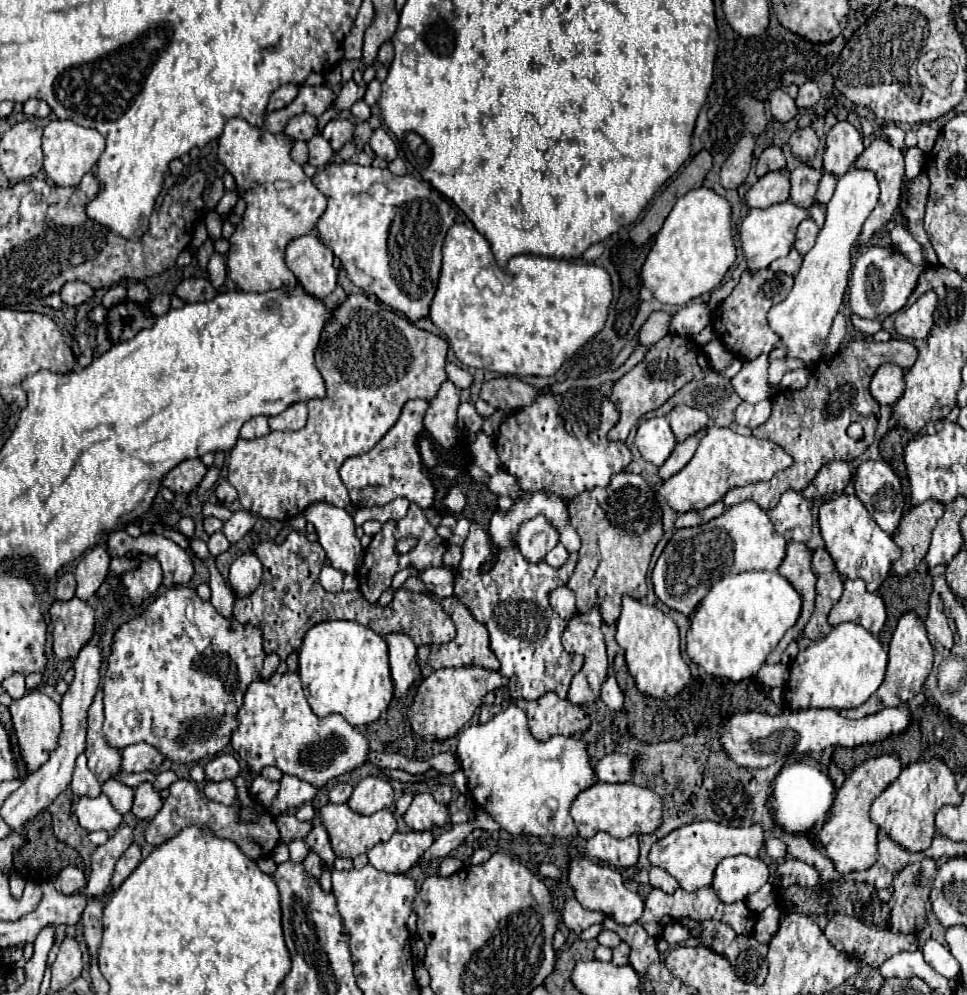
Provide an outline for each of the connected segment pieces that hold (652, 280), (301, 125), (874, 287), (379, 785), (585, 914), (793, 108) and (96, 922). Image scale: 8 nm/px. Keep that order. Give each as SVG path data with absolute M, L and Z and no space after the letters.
M699 187L681 195L673 205L643 263L641 277L643 285L651 289L657 301L681 307L719 287L733 261L735 245L731 237L731 207L713 189Z
M303 113L291 117L283 133L287 133L287 137L291 137L293 141L309 141L315 135L315 127L317 127L317 119L313 115Z
M869 247L863 255L859 255L859 259L851 269L851 279L849 279L851 311L865 319L885 321L891 313L905 307L923 269L925 265L913 265L891 247Z
M365 777L355 787L347 805L361 815L373 815L393 803L393 787L383 777Z
M567 897L563 903L563 913L561 913L563 923L567 925L569 931L581 933L583 929L587 929L593 923L601 923L605 917L599 911L587 911L583 909L575 897Z
M775 89L769 97L769 103L771 103L771 113L779 123L787 123L797 115L797 105L787 95L785 89Z
M91 899L83 911L83 937L87 943L87 953L91 961L97 961L97 949L101 945L101 913L103 913L103 903L99 899Z

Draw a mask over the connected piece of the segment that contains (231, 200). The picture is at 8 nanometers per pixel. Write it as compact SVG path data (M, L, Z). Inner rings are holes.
M226 191L216 207L216 212L224 217L226 213L232 211L239 198L240 196L237 192Z

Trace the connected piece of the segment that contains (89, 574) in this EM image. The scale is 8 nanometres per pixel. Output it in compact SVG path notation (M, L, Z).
M101 543L93 547L89 553L81 557L81 561L75 567L75 579L77 579L77 597L81 601L89 601L109 571L111 555L107 551L107 545Z

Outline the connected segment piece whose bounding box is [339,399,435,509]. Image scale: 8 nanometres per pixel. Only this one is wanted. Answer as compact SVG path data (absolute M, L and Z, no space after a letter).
M413 399L403 405L403 411L397 419L397 423L383 435L383 439L367 453L359 457L349 457L341 469L339 475L349 491L351 503L355 507L375 507L375 505L387 505L389 501L397 497L405 497L419 507L427 509L435 501L435 487L425 473L421 465L421 455L417 449L417 439L423 433L423 415L427 411L429 403L425 399Z

